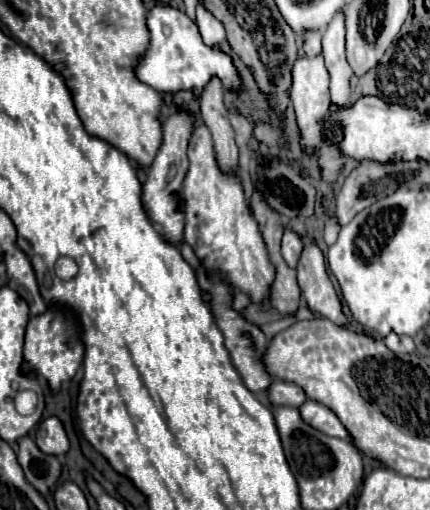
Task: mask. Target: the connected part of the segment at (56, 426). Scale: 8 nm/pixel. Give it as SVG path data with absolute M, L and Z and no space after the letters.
M55 416L45 418L37 426L37 438L35 438L35 442L37 442L41 452L53 454L53 456L67 454L67 450L69 450L69 440L67 440L65 428L59 422L59 418L55 418Z

